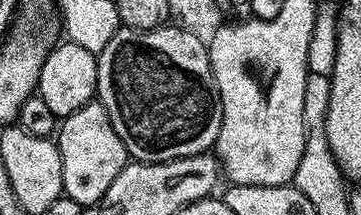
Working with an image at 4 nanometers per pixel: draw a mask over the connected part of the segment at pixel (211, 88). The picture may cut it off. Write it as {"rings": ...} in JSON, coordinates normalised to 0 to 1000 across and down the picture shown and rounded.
{"rings":[[[479,116],[435,126],[418,144],[330,135],[310,172],[310,191],[299,191],[299,209],[288,209],[288,228],[269,265],[271,433],[266,460],[269,474],[288,488],[299,544],[310,563],[310,600],[321,600],[332,656],[343,656],[352,726],[357,726],[363,744],[388,758],[452,758],[454,749],[476,749],[479,740],[507,740],[510,730],[557,721],[579,707],[584,688],[590,688],[596,656],[604,651],[609,581],[615,577],[615,474],[604,447],[604,400],[593,372],[587,302],[582,298],[582,247],[571,209],[540,181],[540,172],[532,172],[529,158],[515,153],[510,135]]]}

